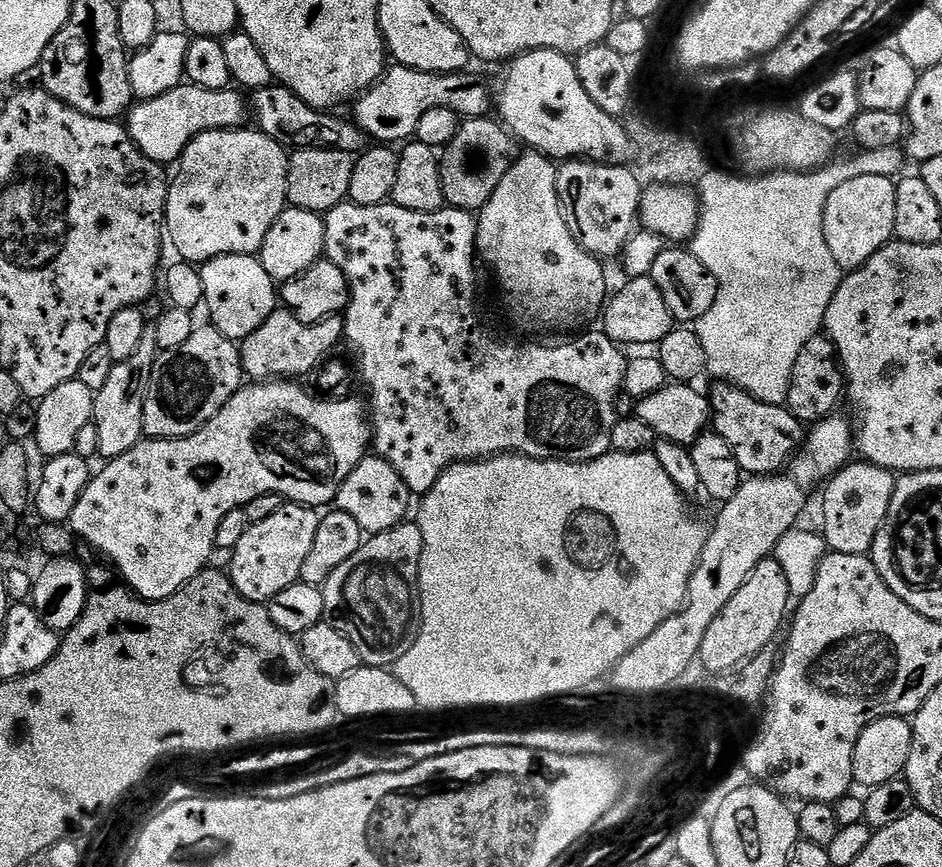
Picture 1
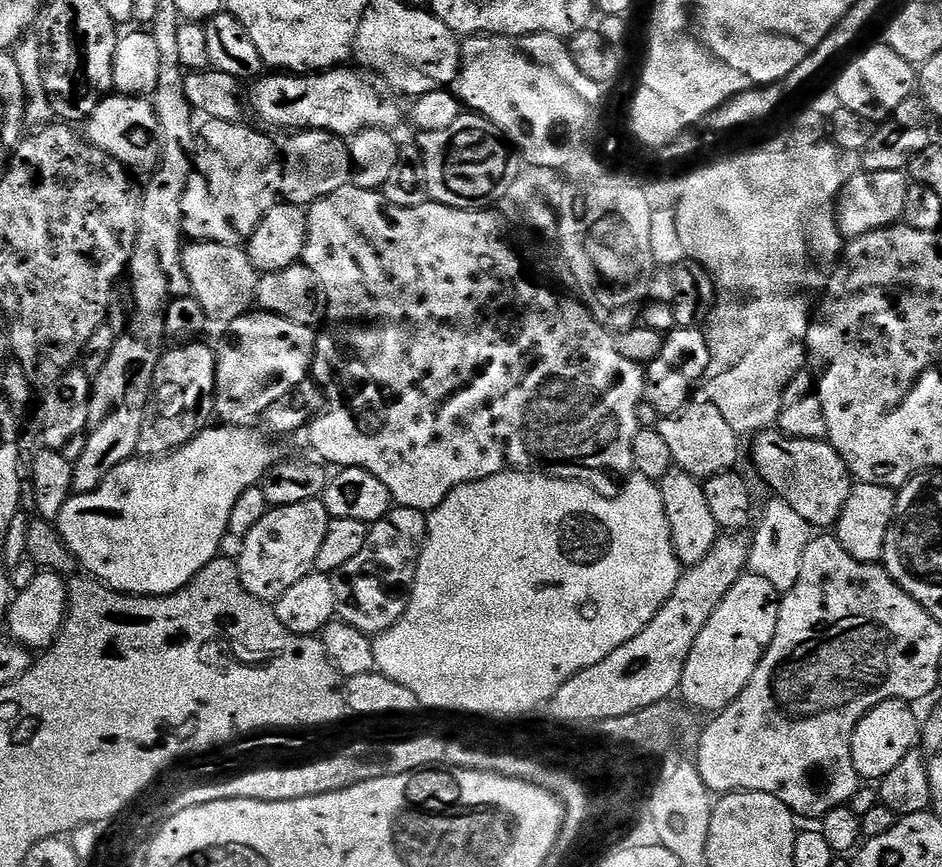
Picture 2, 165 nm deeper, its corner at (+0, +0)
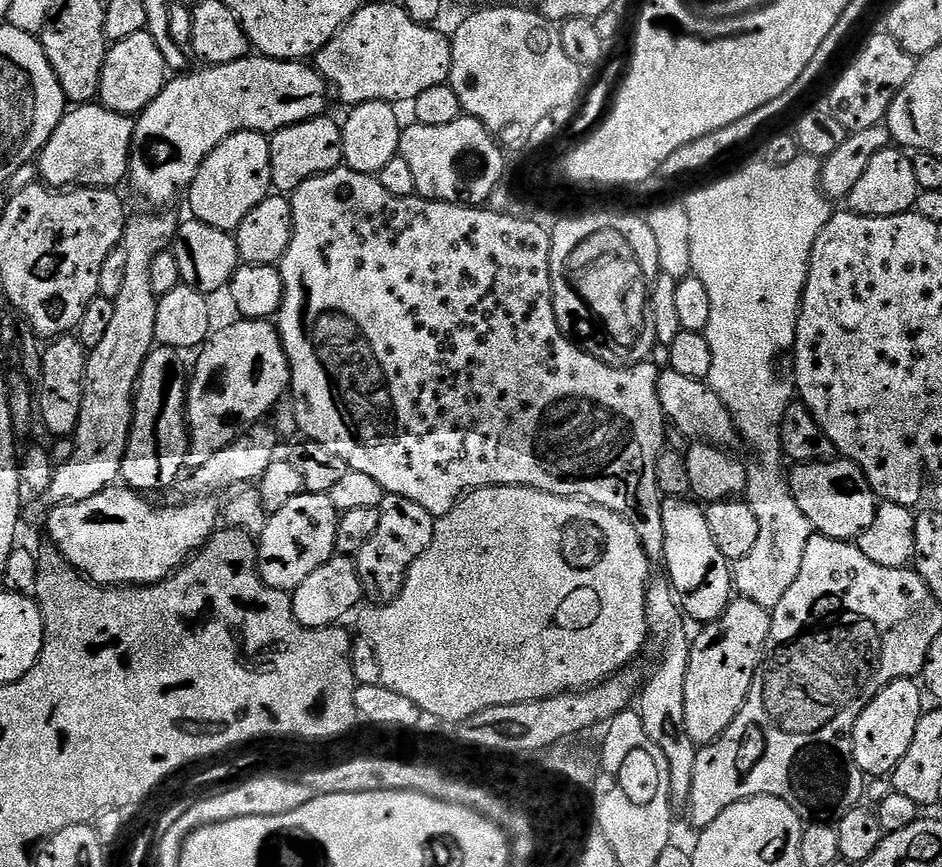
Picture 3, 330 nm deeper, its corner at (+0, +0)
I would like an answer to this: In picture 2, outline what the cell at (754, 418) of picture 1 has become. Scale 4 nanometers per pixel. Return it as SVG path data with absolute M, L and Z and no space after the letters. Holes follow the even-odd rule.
M779 430L757 432L753 440L756 440L752 444L756 472L776 491L775 495L799 517L806 518L813 529L831 529L854 487L852 473L831 444L827 440L795 440Z

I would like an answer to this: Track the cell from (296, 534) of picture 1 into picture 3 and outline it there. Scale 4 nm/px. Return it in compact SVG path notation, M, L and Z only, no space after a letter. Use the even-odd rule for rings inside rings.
M305 491L298 498L290 498L282 510L271 513L256 546L256 569L262 582L274 590L295 592L318 566L336 555L339 521L336 507L322 492Z

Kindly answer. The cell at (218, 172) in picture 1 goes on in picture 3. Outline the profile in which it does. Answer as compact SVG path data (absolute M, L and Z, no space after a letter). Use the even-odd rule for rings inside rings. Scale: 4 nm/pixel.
M239 132L205 158L196 171L191 188L186 193L191 215L206 226L235 233L236 227L273 191L270 178L269 137L263 132Z

